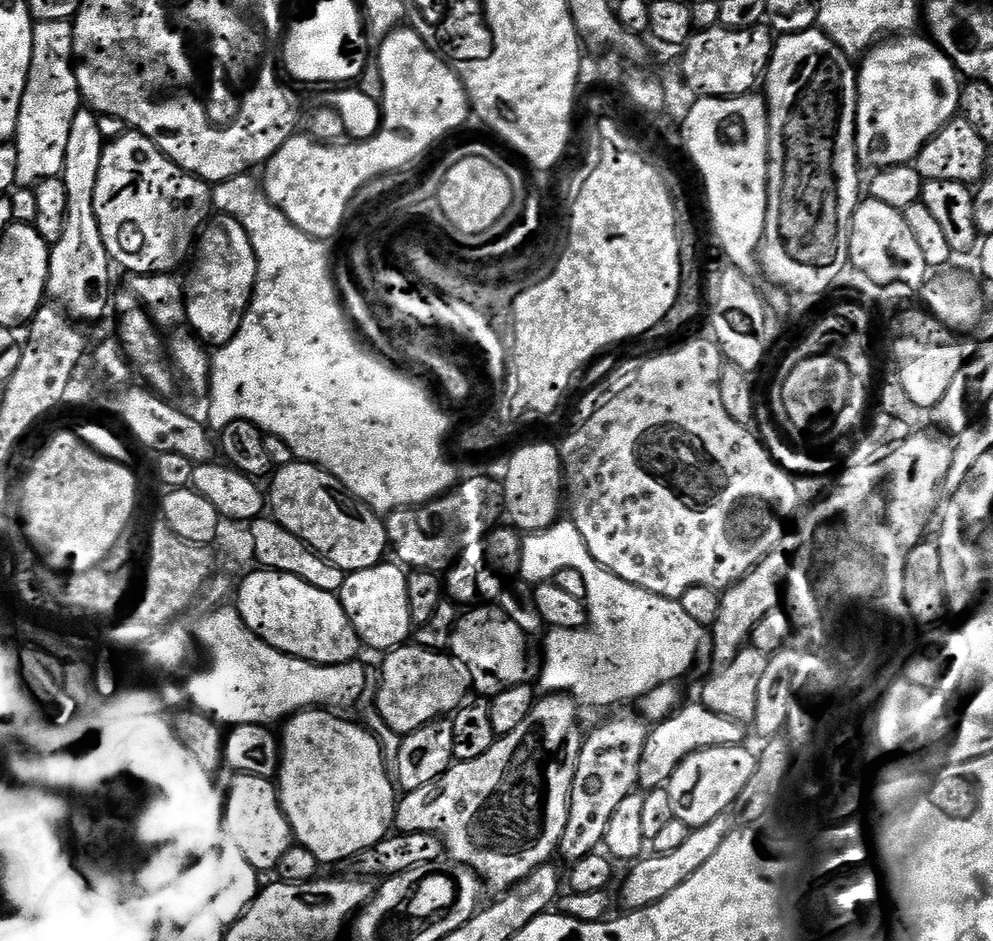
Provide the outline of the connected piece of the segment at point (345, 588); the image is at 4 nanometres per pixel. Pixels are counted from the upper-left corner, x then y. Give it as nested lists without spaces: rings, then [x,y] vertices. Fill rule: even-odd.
[[[381,562],[366,570],[347,573],[339,590],[340,601],[365,649],[387,654],[409,643],[414,632],[410,618],[410,594],[406,590],[408,572],[399,563]]]

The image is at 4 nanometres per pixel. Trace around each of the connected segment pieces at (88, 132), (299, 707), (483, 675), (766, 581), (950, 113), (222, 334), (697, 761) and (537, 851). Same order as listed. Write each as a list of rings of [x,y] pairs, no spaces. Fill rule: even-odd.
[[[81,106],[78,114],[74,114],[62,173],[66,186],[66,218],[62,234],[51,245],[49,254],[47,295],[76,322],[102,319],[108,308],[108,295],[112,292],[114,264],[106,250],[106,242],[102,242],[102,230],[94,214],[94,186],[98,186],[98,170],[106,143],[100,123],[101,117],[87,106]]]
[[[228,606],[228,608],[216,608],[213,612],[208,612],[200,621],[197,622],[196,628],[194,624],[194,636],[200,644],[204,647],[204,656],[208,659],[208,665],[189,682],[188,688],[186,684],[186,696],[190,699],[191,707],[196,708],[199,712],[206,713],[207,716],[217,720],[222,726],[235,726],[238,724],[267,724],[269,726],[275,725],[275,720],[279,722],[287,721],[289,716],[295,716],[297,712],[303,712],[305,708],[322,708],[325,710],[344,710],[340,708],[348,708],[351,704],[356,704],[364,696],[364,691],[368,688],[368,672],[360,665],[359,659],[351,660],[350,662],[342,662],[341,664],[315,664],[309,660],[303,660],[297,656],[286,654],[282,650],[278,650],[274,646],[270,646],[262,638],[258,638],[246,626],[246,622],[240,617],[240,613],[236,611],[235,607]]]
[[[476,606],[465,611],[452,631],[451,655],[470,670],[472,688],[491,698],[510,686],[525,683],[528,672],[529,637],[499,606]],[[484,607],[484,608],[480,608]]]
[[[775,550],[766,554],[737,584],[731,584],[730,587],[723,589],[718,618],[710,626],[712,656],[720,660],[719,662],[727,662],[735,658],[736,653],[745,647],[756,623],[765,614],[770,614],[770,610],[781,607],[782,593],[786,588],[790,567],[789,553],[782,551]]]
[[[916,35],[885,39],[869,48],[859,61],[856,154],[863,169],[893,168],[915,161],[922,146],[957,115],[962,77],[956,65],[931,39]]]
[[[224,213],[215,215],[203,229],[196,244],[196,268],[185,277],[184,300],[187,302],[187,323],[193,333],[207,345],[220,347],[233,338],[241,328],[245,310],[252,301],[252,292],[256,287],[257,256],[250,244],[245,228]]]
[[[739,744],[703,748],[700,752],[690,754],[676,767],[666,785],[676,819],[686,822],[691,830],[706,826],[706,822],[714,822],[714,818],[725,815],[735,804],[738,794],[742,794],[742,786],[746,786],[755,765],[753,749]]]
[[[567,694],[541,695],[537,699],[536,705],[530,710],[530,714],[526,714],[523,722],[515,730],[510,730],[510,734],[496,739],[494,746],[490,746],[490,750],[486,750],[486,754],[469,760],[456,760],[441,776],[434,778],[434,782],[426,782],[426,786],[418,786],[418,790],[413,792],[404,792],[396,805],[395,827],[401,832],[435,832],[444,844],[447,859],[452,860],[455,864],[464,864],[468,868],[474,869],[481,881],[487,887],[489,884],[496,894],[507,892],[522,878],[530,875],[535,868],[549,863],[557,855],[562,830],[566,828],[566,818],[570,814],[570,790],[574,786],[574,770],[578,766],[578,754],[582,750],[585,738],[585,733],[580,732],[580,720],[576,717],[576,711],[578,711],[576,701]]]

